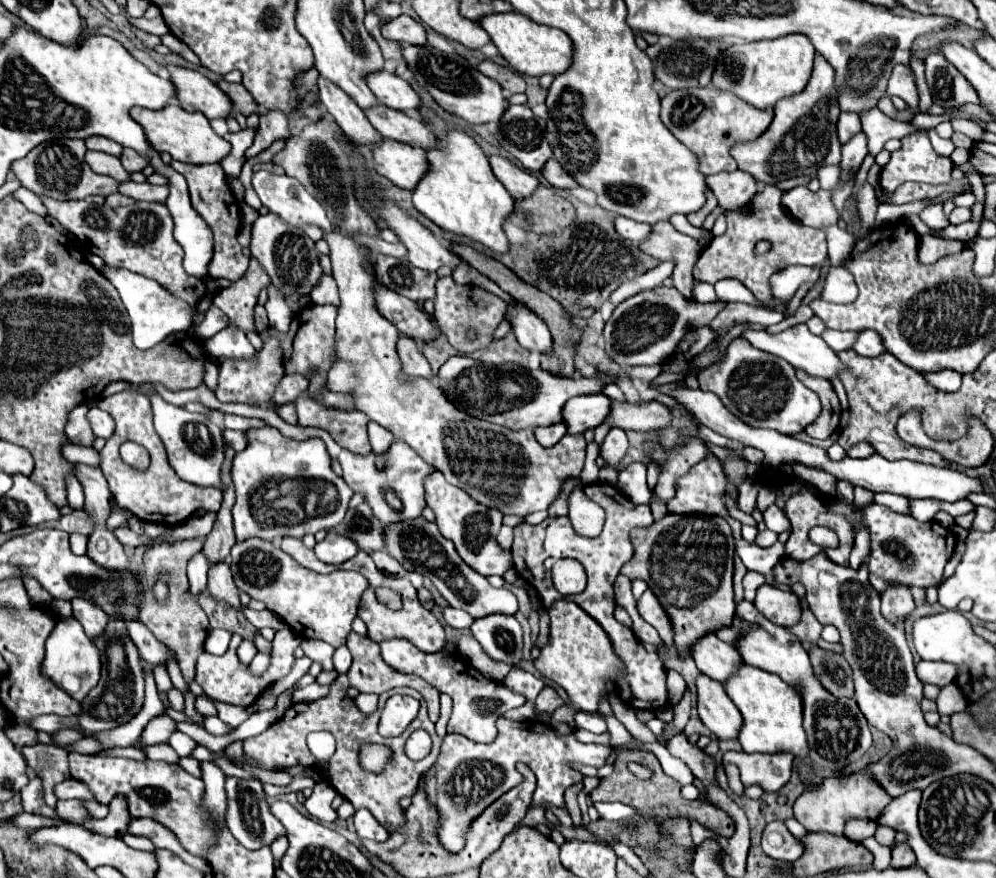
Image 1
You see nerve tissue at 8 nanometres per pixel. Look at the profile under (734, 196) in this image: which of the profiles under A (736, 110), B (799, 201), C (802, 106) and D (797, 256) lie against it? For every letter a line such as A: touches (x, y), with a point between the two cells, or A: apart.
A: touches (723, 171)
B: apart
C: touches (751, 174)
D: touches (746, 204)

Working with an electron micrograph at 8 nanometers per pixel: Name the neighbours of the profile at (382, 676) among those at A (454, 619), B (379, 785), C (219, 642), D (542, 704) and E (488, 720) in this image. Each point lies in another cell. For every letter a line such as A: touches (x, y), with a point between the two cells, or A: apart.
A: apart
B: touches (419, 693)
C: apart
D: apart
E: touches (406, 673)

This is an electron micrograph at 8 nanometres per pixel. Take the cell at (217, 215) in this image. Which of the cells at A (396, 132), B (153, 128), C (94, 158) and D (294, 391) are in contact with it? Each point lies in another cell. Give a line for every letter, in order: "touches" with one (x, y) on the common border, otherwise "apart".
A: apart
B: touches (195, 163)
C: apart
D: apart

